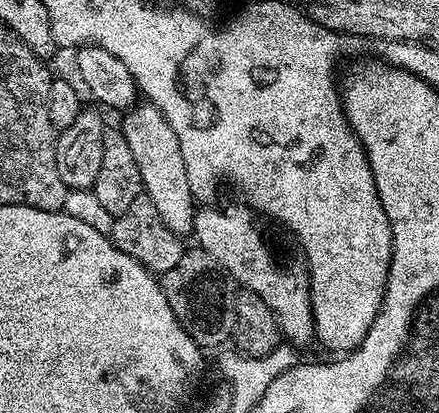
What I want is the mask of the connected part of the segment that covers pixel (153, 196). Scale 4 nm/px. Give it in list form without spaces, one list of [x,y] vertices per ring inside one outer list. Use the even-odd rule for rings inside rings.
[[[138,103],[122,117],[125,118],[119,122],[119,128],[127,139],[127,147],[131,147],[135,163],[139,166],[144,196],[149,197],[151,203],[155,203],[163,223],[167,223],[173,233],[192,234],[195,198],[191,183],[187,183],[187,166],[183,164],[183,151],[179,151],[179,139],[175,131],[171,131],[171,123],[167,123],[161,110],[152,103]]]

